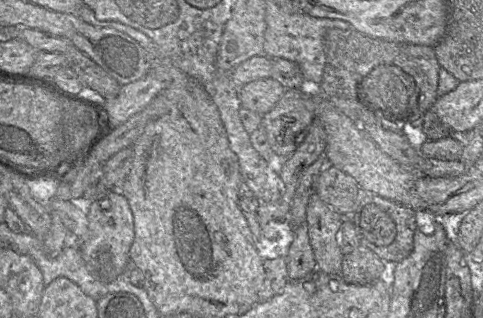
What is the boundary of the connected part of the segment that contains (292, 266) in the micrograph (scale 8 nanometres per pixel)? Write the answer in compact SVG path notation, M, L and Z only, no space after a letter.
M307 223L294 229L294 241L287 256L290 280L301 281L318 270Z

